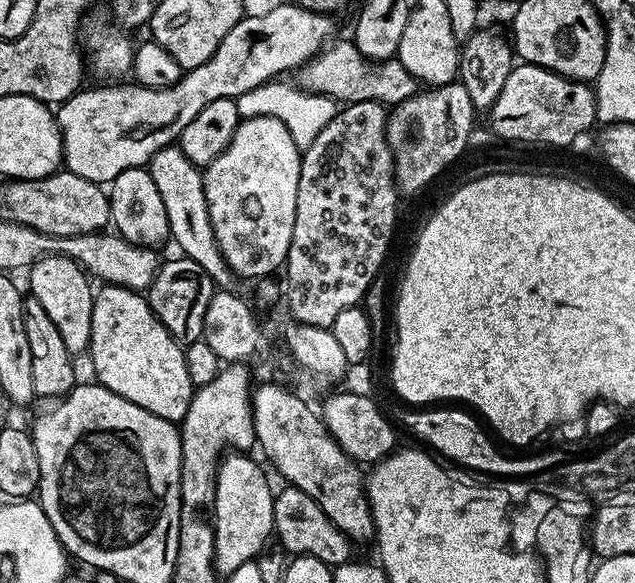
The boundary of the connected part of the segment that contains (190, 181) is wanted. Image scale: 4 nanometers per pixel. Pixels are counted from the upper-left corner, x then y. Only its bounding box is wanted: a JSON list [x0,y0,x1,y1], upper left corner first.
[147,146,235,289]

